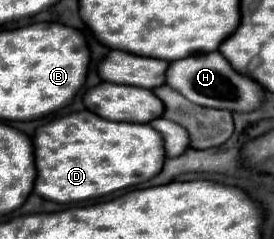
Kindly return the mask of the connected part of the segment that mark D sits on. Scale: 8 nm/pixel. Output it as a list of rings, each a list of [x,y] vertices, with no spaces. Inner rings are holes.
[[[90,110],[58,116],[32,134],[36,180],[34,192],[58,204],[100,198],[116,190],[148,182],[162,170],[162,138],[150,124],[112,122]]]

